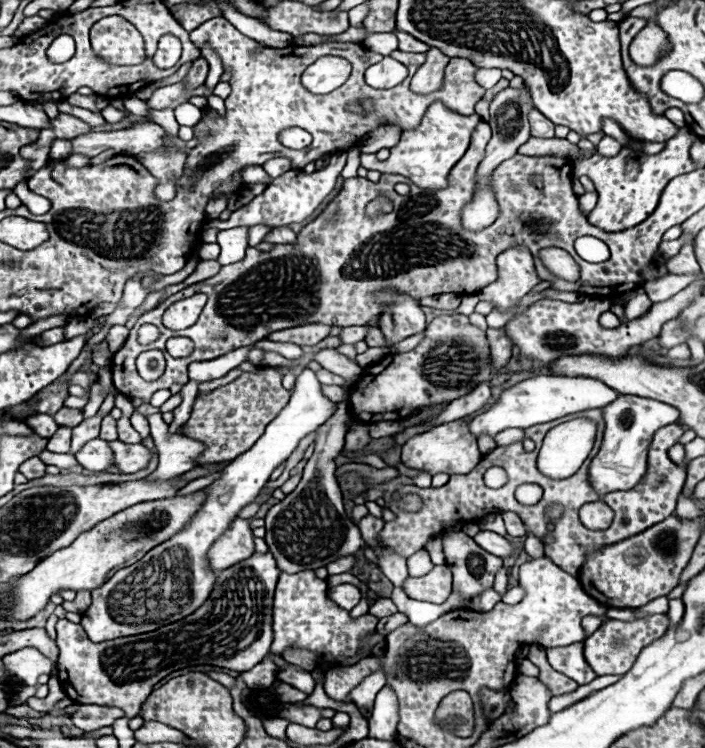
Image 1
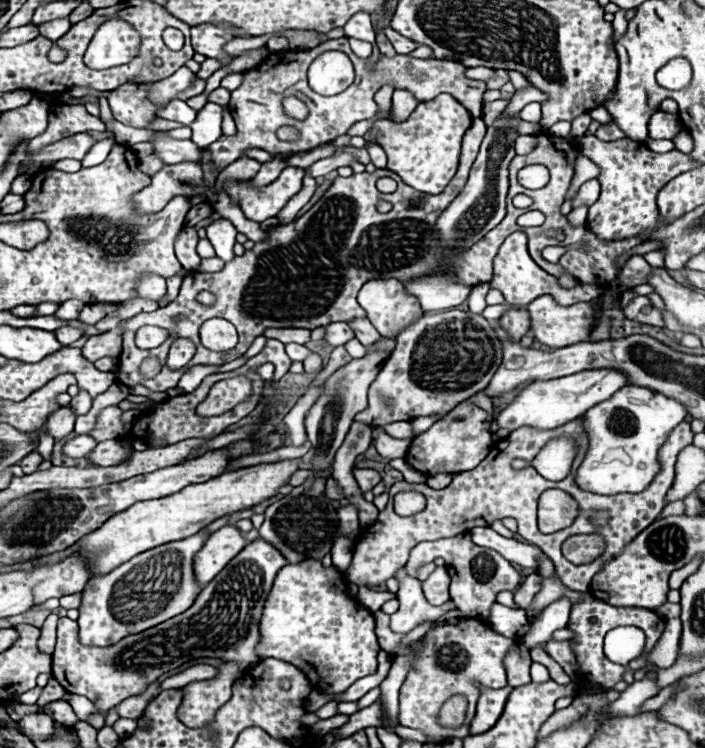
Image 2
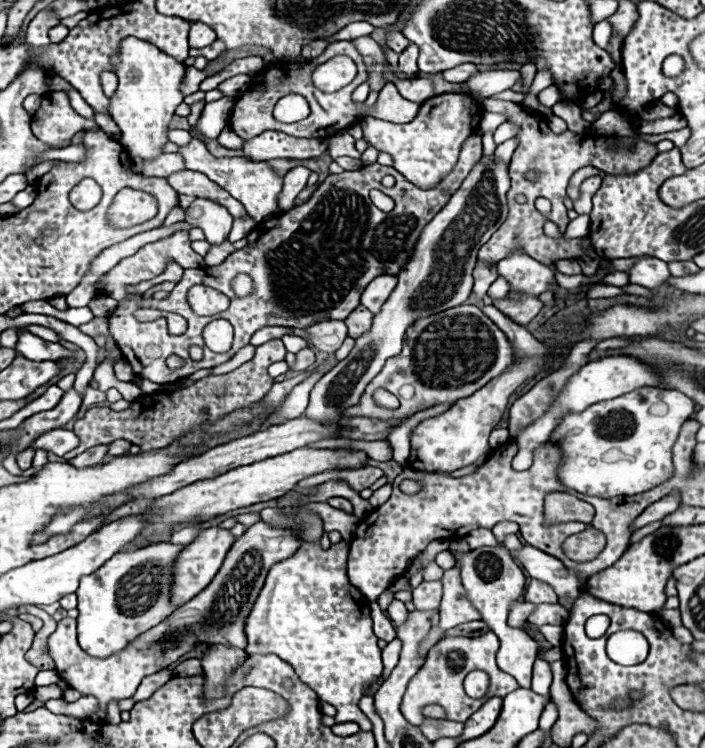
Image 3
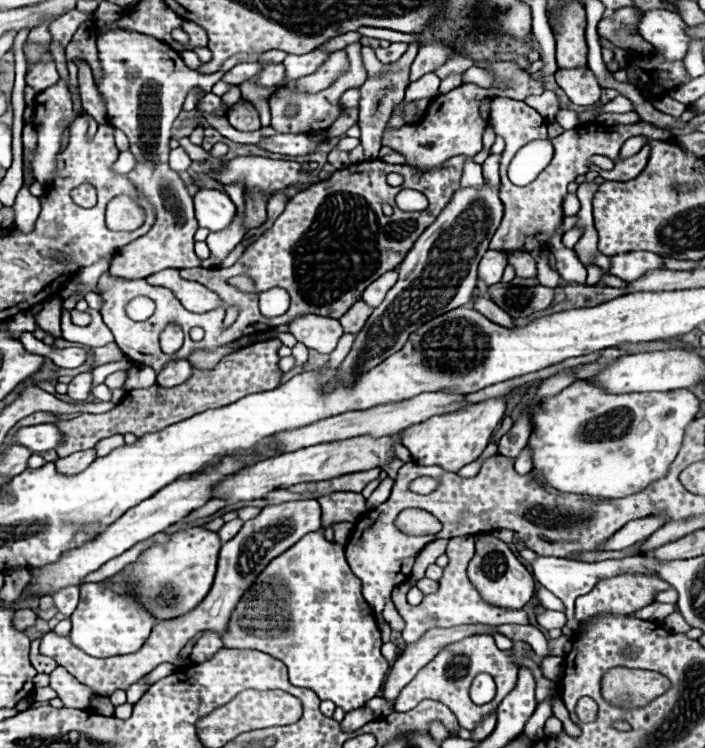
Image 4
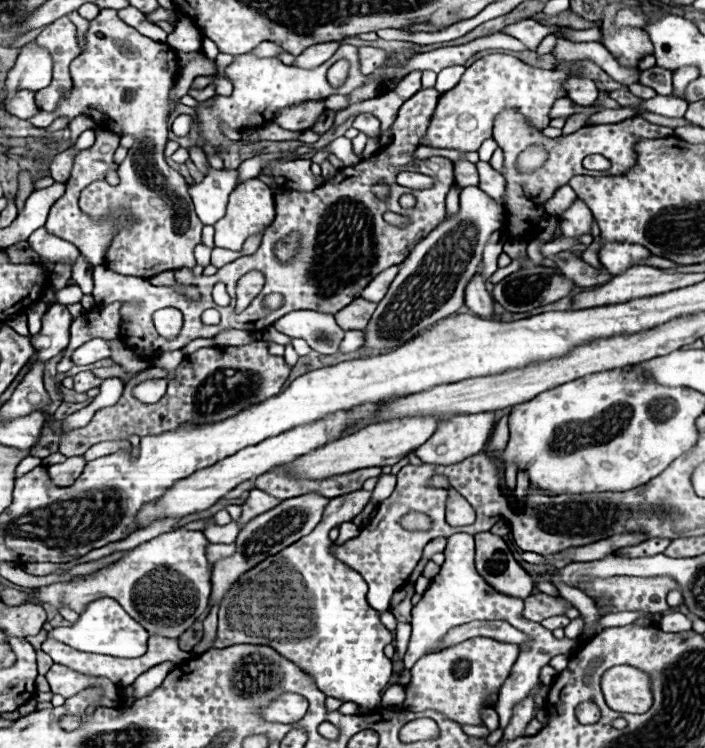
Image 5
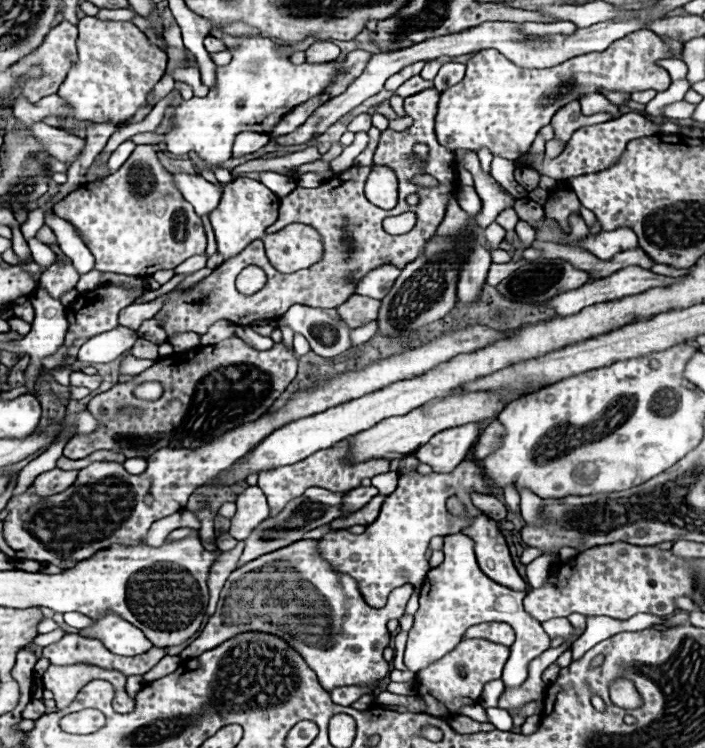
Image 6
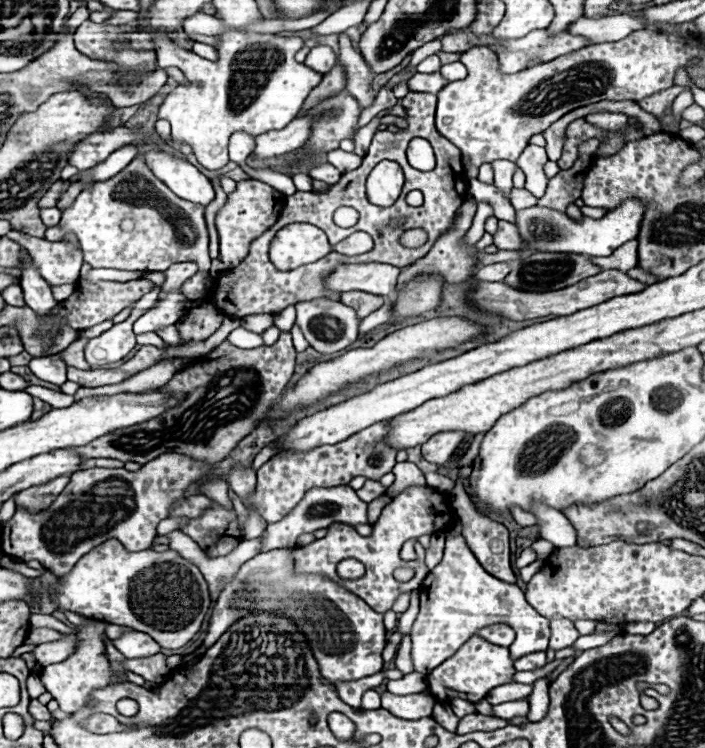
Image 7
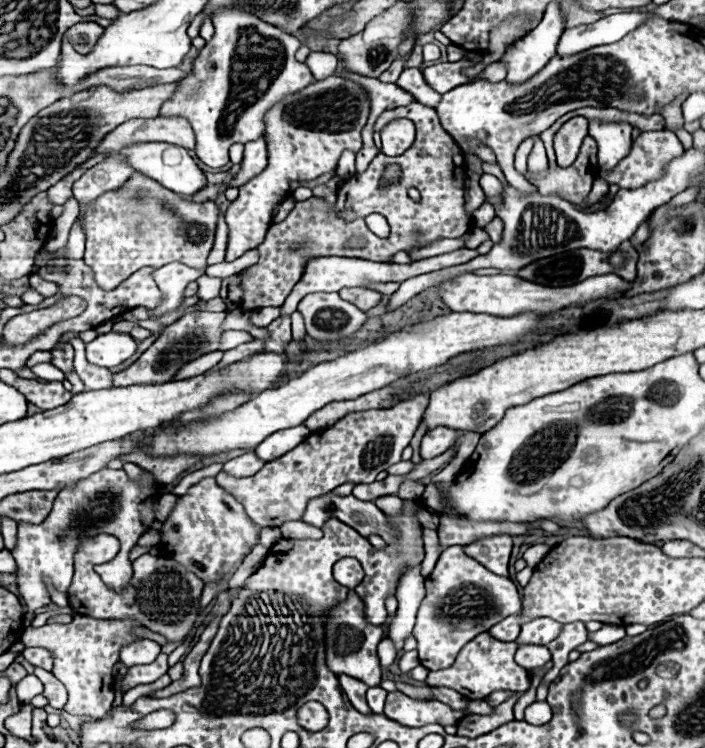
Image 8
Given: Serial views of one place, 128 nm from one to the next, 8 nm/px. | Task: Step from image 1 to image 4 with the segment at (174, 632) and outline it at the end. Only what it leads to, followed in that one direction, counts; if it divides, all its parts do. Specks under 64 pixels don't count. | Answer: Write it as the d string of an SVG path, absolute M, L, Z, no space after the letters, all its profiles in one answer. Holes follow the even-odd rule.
M298 500L298 502L266 506L256 518L244 522L242 530L222 546L218 558L218 572L208 596L192 612L186 612L180 618L158 622L152 628L152 634L144 642L140 652L128 656L112 656L108 660L96 660L80 652L80 648L76 648L68 640L68 636L58 636L56 632L48 632L40 642L40 654L54 658L58 666L64 666L78 682L92 688L92 692L96 692L98 696L110 696L114 690L128 690L142 676L146 676L148 672L152 672L156 666L164 662L178 666L180 650L198 632L216 632L218 636L224 636L228 630L230 614L236 608L238 600L244 596L244 592L248 592L256 576L270 564L270 560L280 556L288 548L292 548L292 544L296 544L308 532L318 532L318 530L322 530L322 510L318 500Z

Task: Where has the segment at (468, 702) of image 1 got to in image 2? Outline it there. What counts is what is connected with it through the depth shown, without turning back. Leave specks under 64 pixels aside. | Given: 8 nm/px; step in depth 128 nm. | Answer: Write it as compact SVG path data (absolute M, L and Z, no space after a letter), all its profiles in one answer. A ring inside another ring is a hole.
M452 696L440 708L438 724L444 728L460 728L464 724L464 718L466 718L466 708L468 708L466 696Z

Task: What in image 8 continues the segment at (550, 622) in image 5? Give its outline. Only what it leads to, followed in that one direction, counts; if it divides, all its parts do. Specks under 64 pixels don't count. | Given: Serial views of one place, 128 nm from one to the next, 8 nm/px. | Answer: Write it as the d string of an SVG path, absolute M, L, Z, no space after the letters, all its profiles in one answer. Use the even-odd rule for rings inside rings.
M564 624L562 626L560 636L548 644L548 650L552 654L554 666L552 666L552 670L546 672L546 676L544 676L542 682L552 682L554 678L558 678L558 672L568 664L568 654L576 646L584 644L588 640L586 636L588 636L588 632L586 632L584 624Z

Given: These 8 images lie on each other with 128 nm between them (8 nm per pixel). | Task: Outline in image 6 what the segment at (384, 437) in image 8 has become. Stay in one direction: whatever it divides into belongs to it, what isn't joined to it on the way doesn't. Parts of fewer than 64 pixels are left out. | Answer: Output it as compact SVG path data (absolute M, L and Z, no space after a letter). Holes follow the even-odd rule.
M342 440L340 444L336 444L332 448L326 448L324 452L314 452L312 456L308 456L308 458L296 462L296 464L260 472L258 474L258 486L262 488L262 492L268 498L270 514L276 516L286 506L286 502L302 496L306 492L306 488L310 488L310 486L320 486L320 488L326 488L330 492L346 494L352 488L358 488L364 478L374 478L374 476L390 470L388 460L368 460L368 462L362 462L362 464L350 464L350 462L344 460L346 454L348 454L348 442Z

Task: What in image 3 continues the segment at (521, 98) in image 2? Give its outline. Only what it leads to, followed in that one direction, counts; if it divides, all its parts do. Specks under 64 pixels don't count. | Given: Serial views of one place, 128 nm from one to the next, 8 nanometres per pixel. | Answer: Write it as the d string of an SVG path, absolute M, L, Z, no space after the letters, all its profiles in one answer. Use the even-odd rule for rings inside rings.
M548 86L548 88L544 88L544 90L538 94L538 100L540 100L542 106L552 108L552 106L560 100L560 94L558 94L558 90L556 90L554 86ZM482 114L482 120L480 120L480 128L482 132L490 132L490 130L496 130L502 122L506 122L506 116L504 114Z

